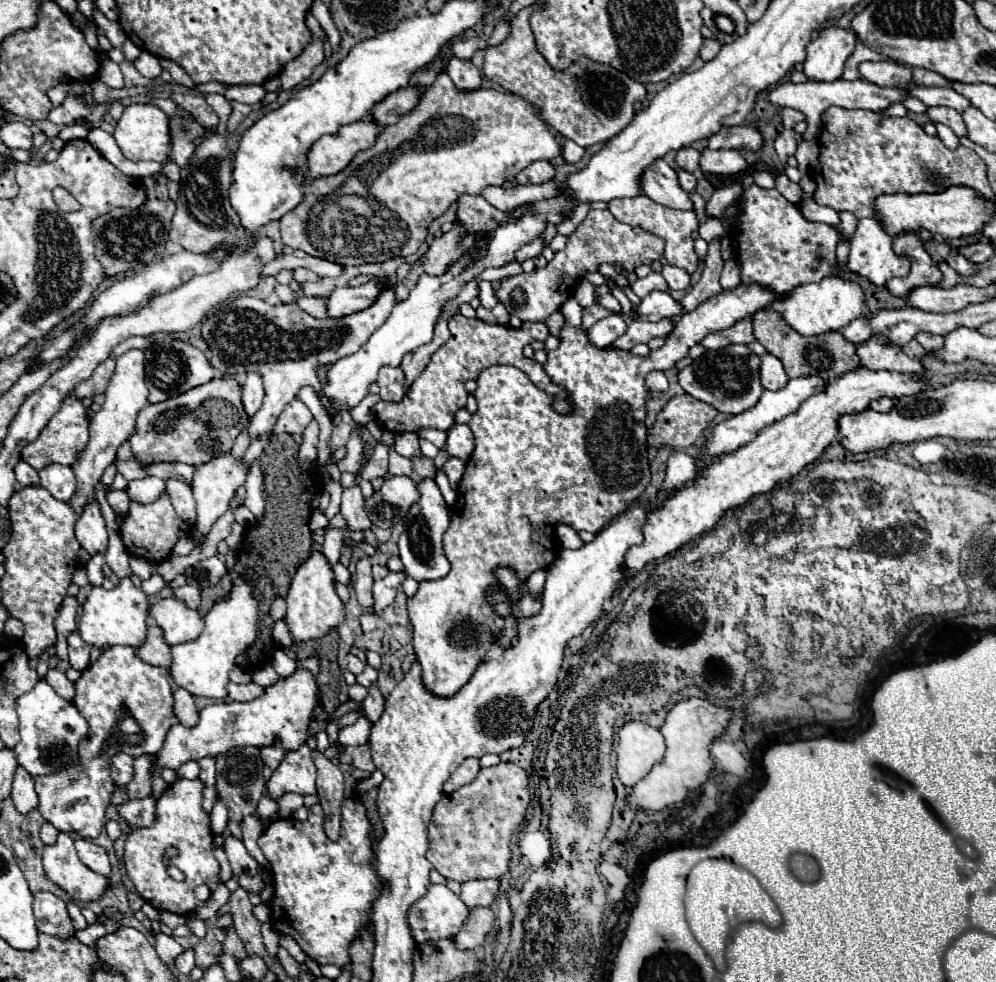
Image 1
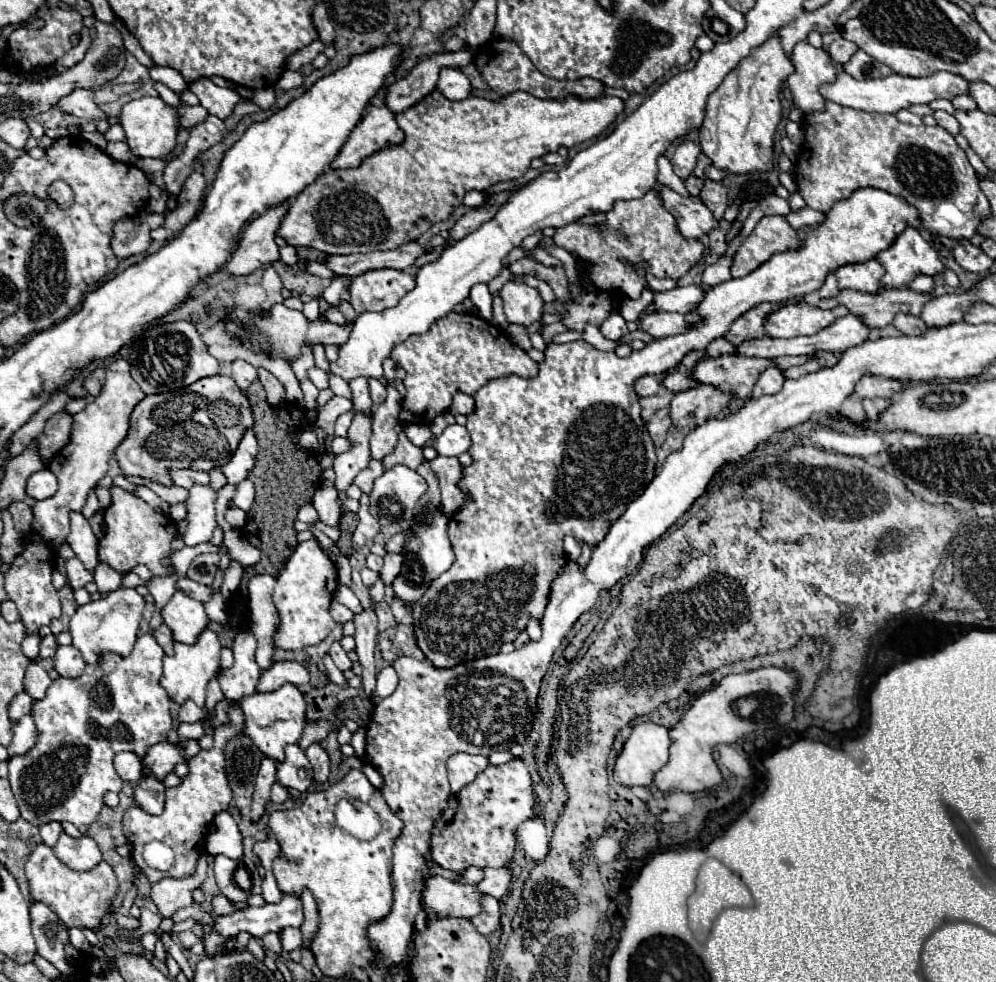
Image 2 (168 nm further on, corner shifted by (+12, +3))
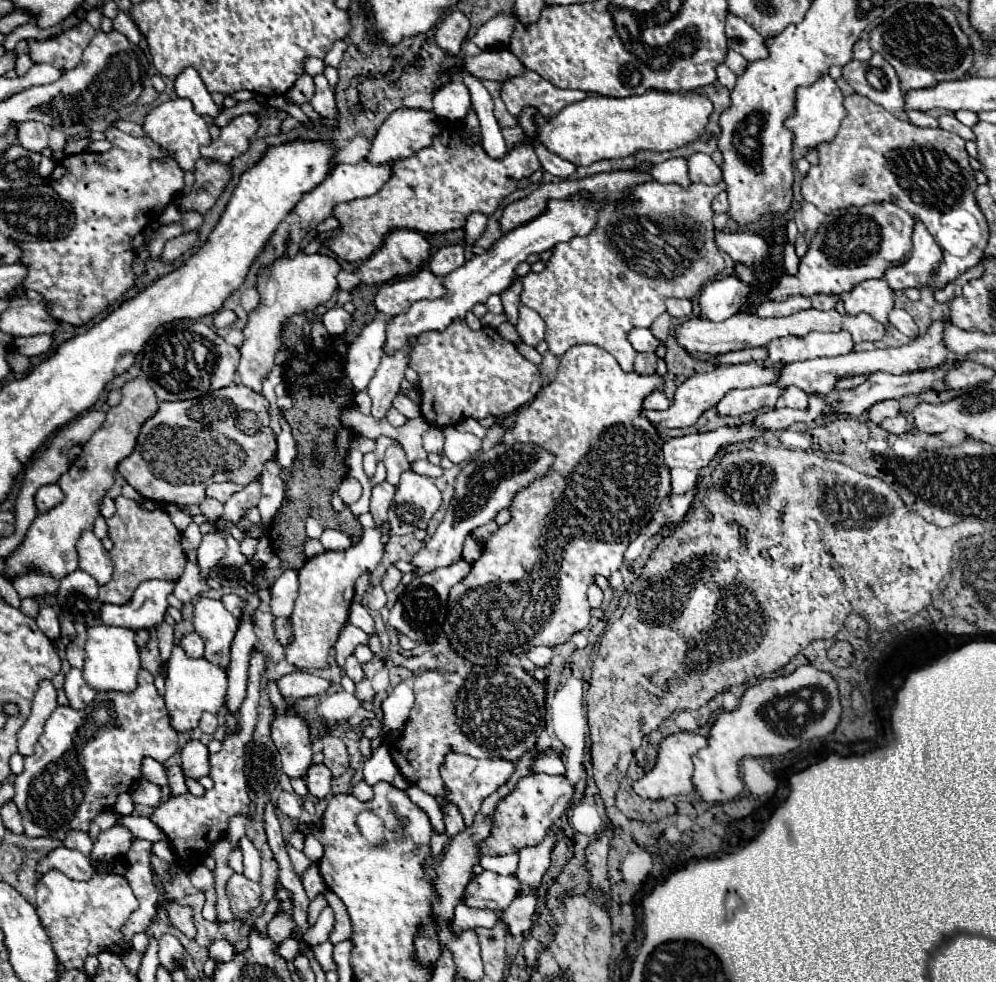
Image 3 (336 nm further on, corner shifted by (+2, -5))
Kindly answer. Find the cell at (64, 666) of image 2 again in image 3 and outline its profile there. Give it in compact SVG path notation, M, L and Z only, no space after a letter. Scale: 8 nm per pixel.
M70 668L70 672L66 674L64 690L70 700L70 706L78 708L78 710L88 706L88 702L92 702L96 696L96 690L84 682L82 670L78 670L78 668Z

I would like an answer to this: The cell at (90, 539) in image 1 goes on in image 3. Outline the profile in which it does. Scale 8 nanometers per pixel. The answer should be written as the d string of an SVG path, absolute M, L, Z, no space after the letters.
M86 530L80 536L76 548L80 556L80 570L94 576L100 586L106 584L112 578L112 560L100 538L96 538L92 530Z

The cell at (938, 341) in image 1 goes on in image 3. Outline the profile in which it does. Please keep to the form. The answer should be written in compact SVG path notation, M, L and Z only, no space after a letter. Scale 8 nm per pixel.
M892 310L890 312L890 324L894 326L894 328L898 328L902 334L906 334L906 336L910 336L910 338L916 338L918 336L918 326L914 324L914 320L910 318L910 314L908 312L904 312L904 310Z

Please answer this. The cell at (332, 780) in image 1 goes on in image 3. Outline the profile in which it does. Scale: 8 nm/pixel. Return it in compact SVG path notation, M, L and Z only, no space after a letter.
M326 734L322 738L322 744L324 744L324 750L322 750L324 766L332 772L334 778L342 776L348 770L348 752L346 752L344 742L334 734Z

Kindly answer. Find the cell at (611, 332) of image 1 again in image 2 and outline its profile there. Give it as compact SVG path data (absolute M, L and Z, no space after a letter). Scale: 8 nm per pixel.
M612 314L604 324L602 324L602 334L610 340L620 340L624 334L628 334L628 328L626 328L626 320L620 316L620 314Z

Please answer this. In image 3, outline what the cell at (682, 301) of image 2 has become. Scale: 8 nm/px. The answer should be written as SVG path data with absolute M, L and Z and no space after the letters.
M726 276L722 280L708 282L698 298L700 318L710 322L720 322L724 318L730 318L746 304L750 292L752 288L740 282L736 276Z

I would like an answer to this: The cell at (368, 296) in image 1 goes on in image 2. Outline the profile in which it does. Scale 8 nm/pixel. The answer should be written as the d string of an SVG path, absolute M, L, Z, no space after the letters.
M394 268L370 270L352 278L348 300L358 314L394 308L398 300L416 286L414 274Z

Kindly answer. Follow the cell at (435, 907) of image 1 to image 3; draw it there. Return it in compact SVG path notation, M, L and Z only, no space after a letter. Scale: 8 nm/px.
M482 872L462 892L462 900L468 908L488 908L492 912L506 910L518 896L518 882L514 876L498 876L494 872Z

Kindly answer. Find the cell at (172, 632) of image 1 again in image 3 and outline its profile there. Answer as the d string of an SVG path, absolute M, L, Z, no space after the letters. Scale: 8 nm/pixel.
M200 598L192 612L194 632L204 642L204 658L212 664L228 668L230 644L240 620L232 616L220 600Z

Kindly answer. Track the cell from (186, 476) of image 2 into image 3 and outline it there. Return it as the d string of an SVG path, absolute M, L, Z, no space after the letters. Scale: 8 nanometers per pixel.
M218 482L218 484L210 484L206 486L206 496L210 498L216 498L220 502L226 502L236 490L240 490L242 486L234 484L234 482Z

